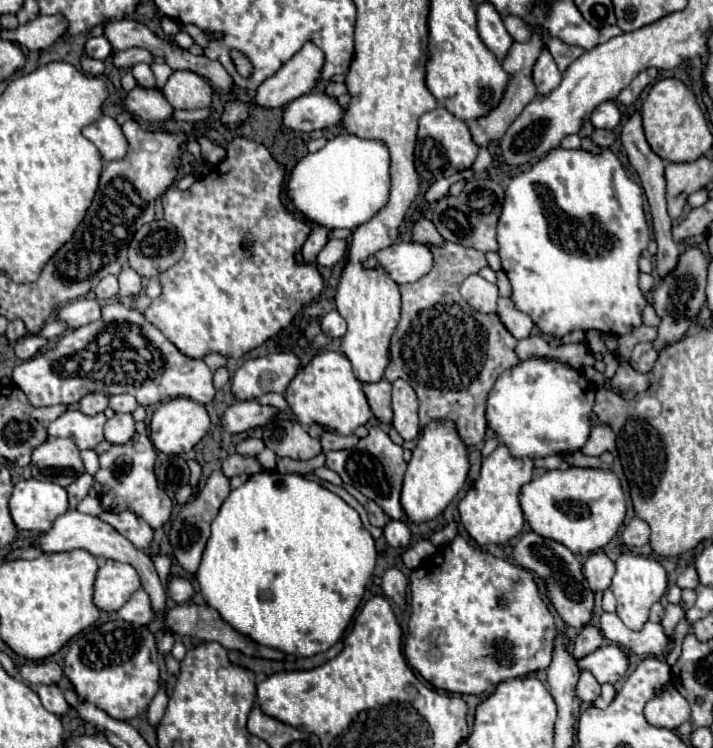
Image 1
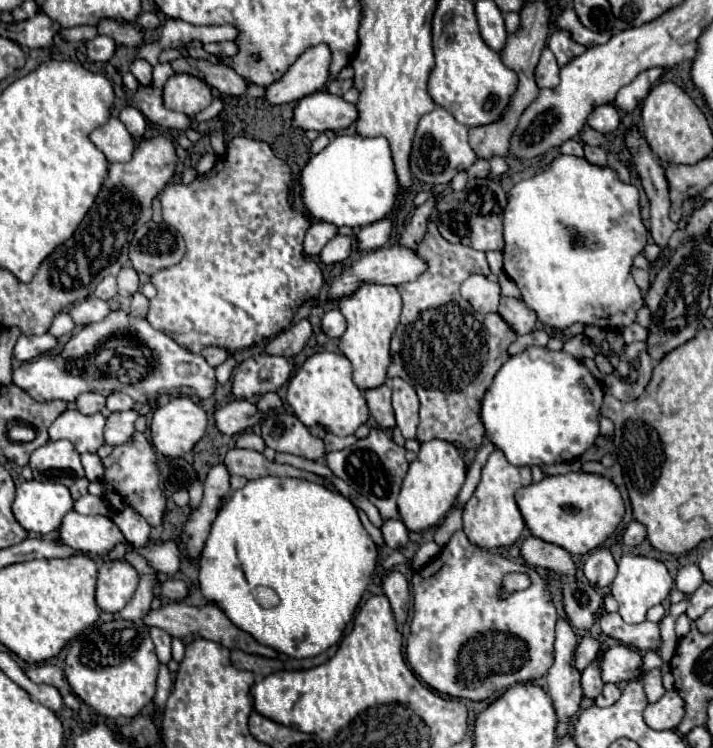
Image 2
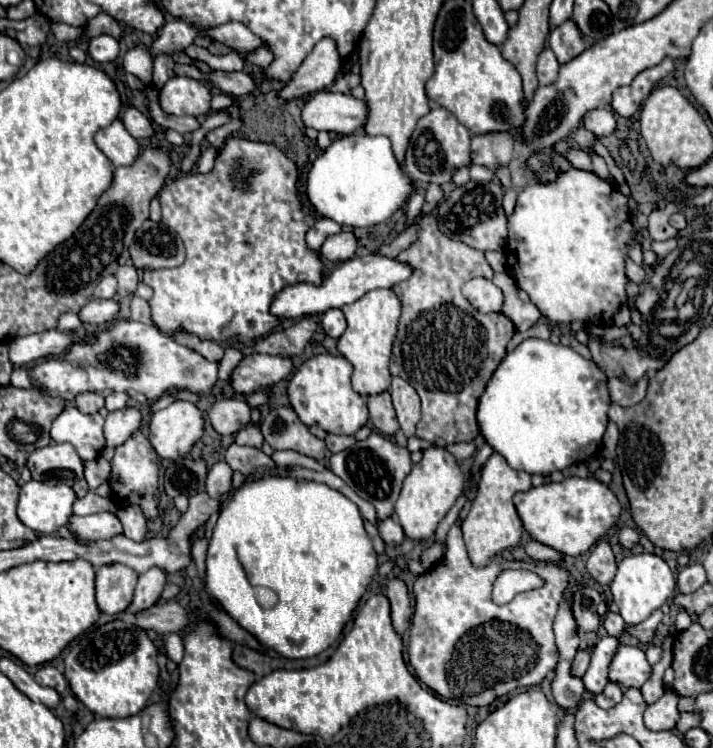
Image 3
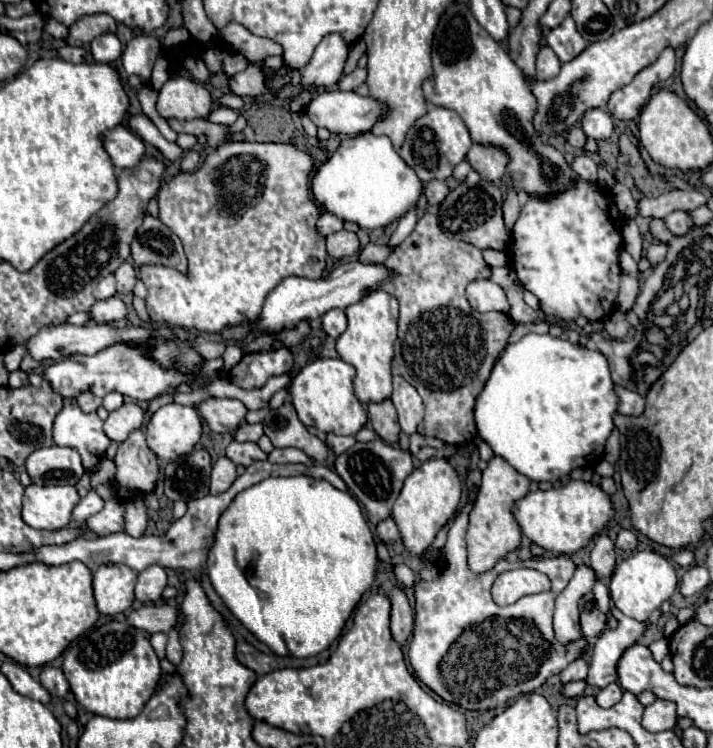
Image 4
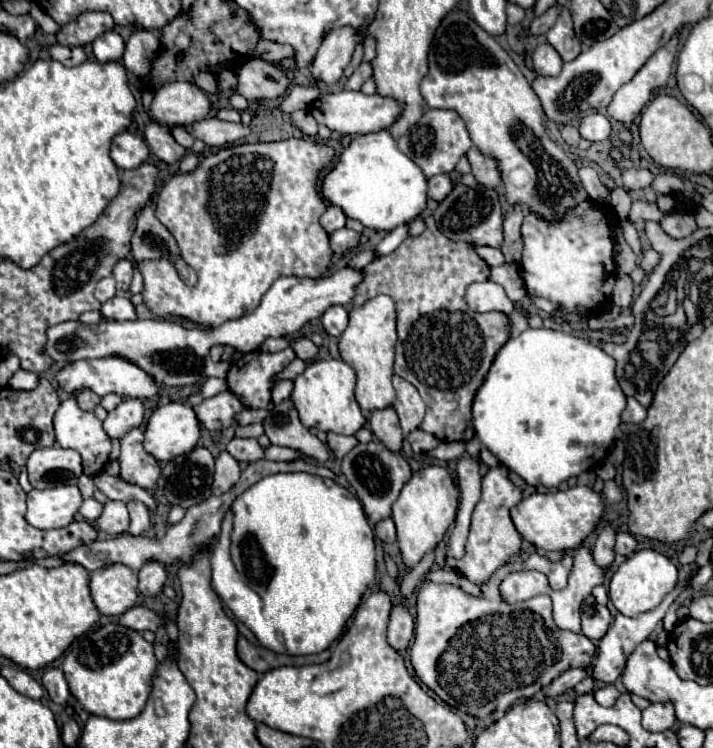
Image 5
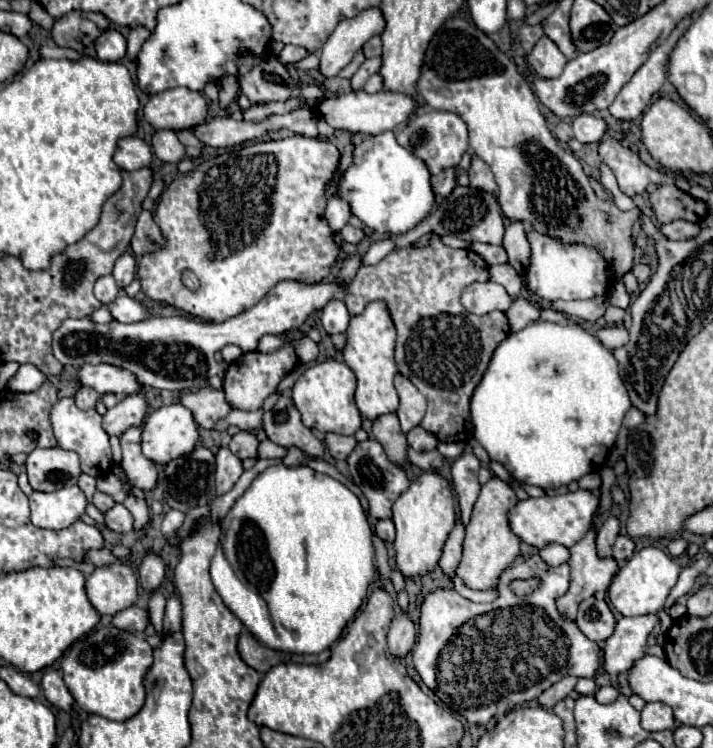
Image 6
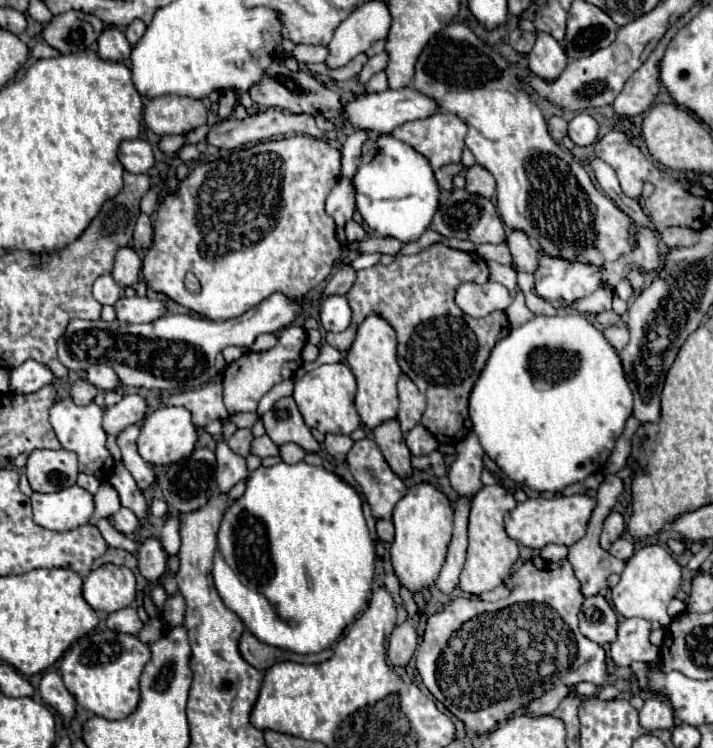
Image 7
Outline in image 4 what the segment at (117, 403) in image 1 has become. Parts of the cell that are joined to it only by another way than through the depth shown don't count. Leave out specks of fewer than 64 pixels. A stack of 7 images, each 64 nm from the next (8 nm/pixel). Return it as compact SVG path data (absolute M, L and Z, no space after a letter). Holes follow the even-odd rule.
M110 392L110 394L106 394L106 396L104 396L104 402L102 402L102 406L104 406L108 412L120 408L122 404L124 404L124 396L118 394L118 392Z

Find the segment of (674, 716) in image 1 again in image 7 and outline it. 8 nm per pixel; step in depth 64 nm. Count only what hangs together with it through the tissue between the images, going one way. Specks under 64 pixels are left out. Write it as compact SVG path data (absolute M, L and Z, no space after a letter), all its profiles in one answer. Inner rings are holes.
M658 696L648 698L644 708L640 710L640 726L650 732L652 730L672 730L674 728L672 706Z

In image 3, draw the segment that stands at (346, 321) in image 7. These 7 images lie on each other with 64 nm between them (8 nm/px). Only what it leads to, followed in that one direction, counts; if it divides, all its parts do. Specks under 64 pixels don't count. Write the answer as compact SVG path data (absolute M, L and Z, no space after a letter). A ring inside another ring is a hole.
M328 310L322 316L322 328L328 336L332 338L340 338L346 330L346 318L342 314L342 310Z

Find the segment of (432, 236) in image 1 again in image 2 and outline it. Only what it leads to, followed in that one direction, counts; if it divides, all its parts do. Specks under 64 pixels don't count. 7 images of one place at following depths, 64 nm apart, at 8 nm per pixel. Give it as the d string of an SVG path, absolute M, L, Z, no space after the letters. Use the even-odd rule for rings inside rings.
M430 198L428 202L424 202L422 206L418 206L414 210L414 216L410 220L410 224L406 226L406 230L402 232L400 244L408 246L408 248L416 248L420 244L420 240L424 240L426 232L428 232L428 216L434 210L434 198Z

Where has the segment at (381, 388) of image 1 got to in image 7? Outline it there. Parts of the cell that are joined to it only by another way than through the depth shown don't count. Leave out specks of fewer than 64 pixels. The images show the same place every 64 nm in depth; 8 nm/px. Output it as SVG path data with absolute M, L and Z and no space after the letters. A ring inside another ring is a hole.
M386 420L374 428L374 440L380 446L386 462L398 476L410 474L410 450L406 446L404 434L400 430L398 420Z

